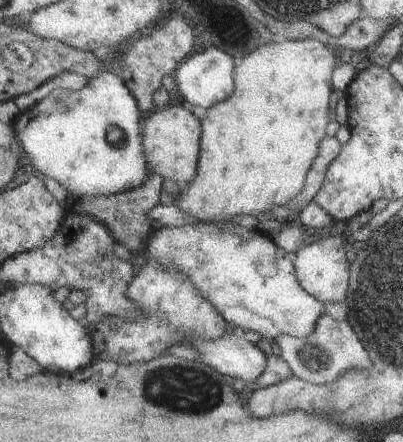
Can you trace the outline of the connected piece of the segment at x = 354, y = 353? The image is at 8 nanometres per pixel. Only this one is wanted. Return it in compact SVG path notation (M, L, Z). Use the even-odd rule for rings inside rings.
M328 314L322 315L317 322L316 330L306 338L293 337L292 335L280 335L275 340L281 350L281 357L290 365L296 377L311 382L315 385L329 385L336 383L345 372L352 371L370 371L373 368L372 360L364 348L364 343L353 329L351 324L346 321L336 320Z

